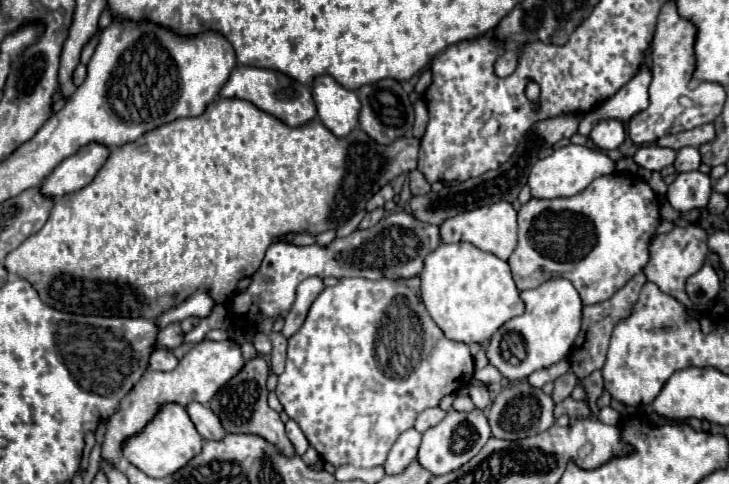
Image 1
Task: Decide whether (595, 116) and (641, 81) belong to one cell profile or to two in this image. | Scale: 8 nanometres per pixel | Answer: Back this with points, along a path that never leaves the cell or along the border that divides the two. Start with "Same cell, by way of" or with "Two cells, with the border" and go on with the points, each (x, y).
Same cell, by way of (622, 103)

